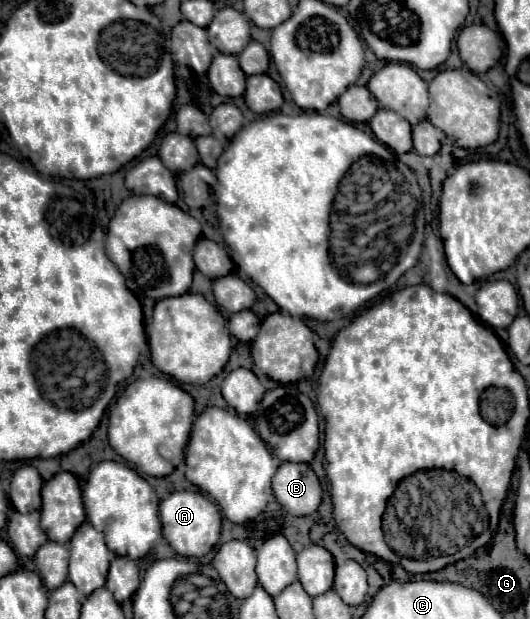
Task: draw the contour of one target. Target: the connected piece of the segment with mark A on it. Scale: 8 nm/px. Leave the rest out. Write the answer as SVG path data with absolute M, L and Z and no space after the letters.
M175 491L159 503L159 517L163 525L163 537L183 557L207 555L219 541L221 513L213 501L197 491Z

